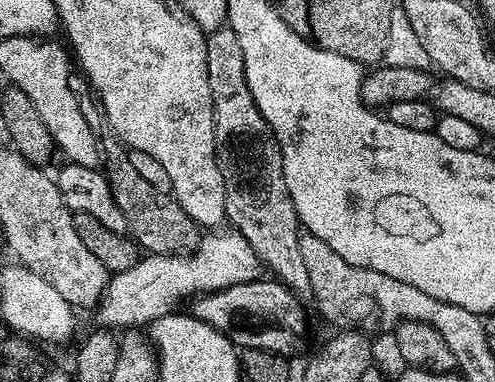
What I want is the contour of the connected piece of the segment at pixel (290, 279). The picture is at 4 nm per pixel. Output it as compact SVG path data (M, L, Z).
M230 26L221 27L216 32L210 33L210 35L207 36L207 73L209 74L209 90L211 91L213 106L215 107L215 142L217 145L217 156L221 161L223 179L227 181L227 220L230 221L230 223L235 223L232 224L234 231L240 232L241 235L247 239L249 244L253 246L253 250L259 256L260 261L262 261L266 267L268 264L268 266L275 271L272 272L274 279L291 289L292 292L304 294L303 292L310 290L311 283L313 284L313 277L311 275L311 269L307 267L307 256L305 252L299 249L299 232L301 233L301 225L299 222L299 215L295 213L293 198L289 194L287 183L285 182L283 155L279 149L279 143L275 141L275 135L271 133L271 127L265 122L265 118L261 114L261 110L253 98L253 94L249 94L249 82L245 74L245 54L241 52L241 38L230 28Z

